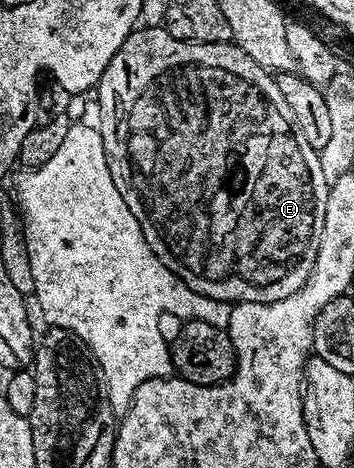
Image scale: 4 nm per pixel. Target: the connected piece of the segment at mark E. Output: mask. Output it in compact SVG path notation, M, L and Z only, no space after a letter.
M143 26L132 30L125 44L117 48L113 60L109 60L97 87L98 94L97 129L105 144L109 176L113 176L117 192L125 196L129 212L137 216L137 224L141 224L141 232L149 248L153 248L157 260L161 260L165 268L189 284L193 292L228 304L285 300L305 284L313 268L313 260L317 260L329 184L325 180L325 172L321 172L319 151L309 144L309 140L305 140L305 132L301 132L301 124L295 122L293 111L289 104L285 104L285 96L281 96L281 88L272 71L257 64L253 56L231 42L183 42L163 26Z

